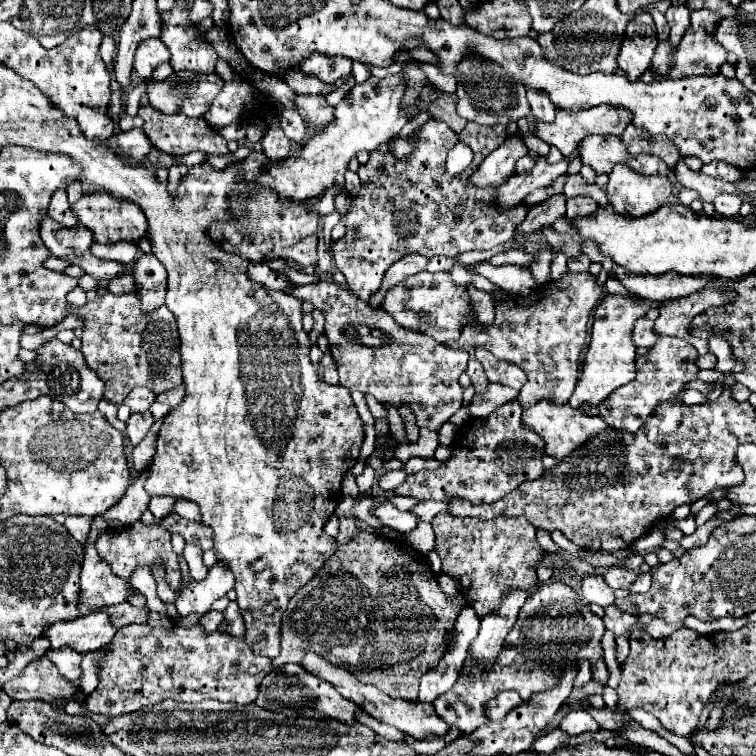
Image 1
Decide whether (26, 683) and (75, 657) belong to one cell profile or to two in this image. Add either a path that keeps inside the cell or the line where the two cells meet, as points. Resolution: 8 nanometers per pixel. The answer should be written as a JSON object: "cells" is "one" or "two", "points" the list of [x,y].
{"cells":"two","points":[[45,656],[49,660],[51,660],[53,664],[55,664],[55,666],[59,669],[59,672],[67,680],[70,680],[71,682],[75,683]]}

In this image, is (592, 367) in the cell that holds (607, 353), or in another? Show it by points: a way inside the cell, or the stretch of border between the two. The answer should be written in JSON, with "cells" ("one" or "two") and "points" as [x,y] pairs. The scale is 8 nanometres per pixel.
{"cells":"one","points":[[596,367]]}

